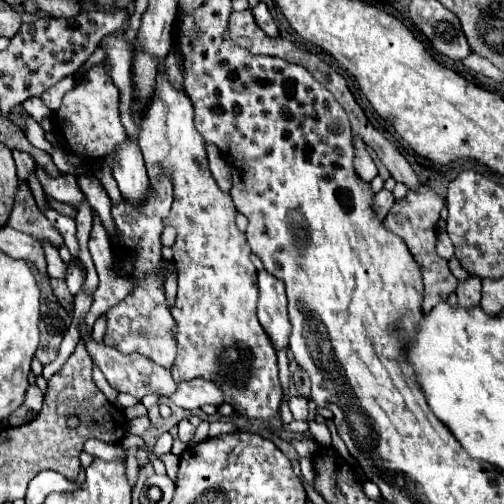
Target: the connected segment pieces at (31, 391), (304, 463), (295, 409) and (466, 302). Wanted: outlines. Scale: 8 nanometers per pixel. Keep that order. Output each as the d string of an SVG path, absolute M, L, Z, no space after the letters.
M30 386L28 390L26 390L26 400L24 400L24 406L28 406L30 410L34 410L34 412L38 412L40 408L42 408L42 392L40 392L40 388L38 386Z
M300 458L300 469L302 476L307 480L307 482L313 486L315 473L314 473L314 467L312 459L310 458Z
M292 396L288 400L288 406L290 406L290 412L294 414L296 420L308 420L308 400L306 398Z
M470 276L468 280L460 282L458 290L456 290L456 296L458 296L458 306L476 308L480 304L480 278Z

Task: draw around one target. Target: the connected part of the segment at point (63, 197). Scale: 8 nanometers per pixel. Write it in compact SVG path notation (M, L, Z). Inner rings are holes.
M36 166L36 178L40 182L40 186L44 188L44 194L58 200L58 202L66 202L66 204L74 204L76 208L80 206L84 194L78 188L76 176L72 174L62 174L58 178L52 178L44 172L44 168Z

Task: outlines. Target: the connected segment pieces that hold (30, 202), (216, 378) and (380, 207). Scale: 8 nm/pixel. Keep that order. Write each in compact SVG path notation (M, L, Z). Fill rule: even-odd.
M20 182L20 188L16 192L16 202L14 202L14 210L10 214L8 226L18 230L18 232L24 232L24 234L28 234L36 240L46 240L54 248L62 248L62 244L64 244L60 232L38 210L38 206L34 202L34 196L24 182Z
M120 34L106 36L102 48L108 54L106 64L110 66L110 76L120 88L122 124L128 138L142 148L150 180L156 184L156 176L166 174L174 184L174 204L166 218L166 224L178 230L176 244L172 246L178 274L178 294L170 308L176 320L172 328L176 340L172 376L176 382L192 378L212 380L238 414L270 420L276 416L284 392L278 380L276 350L256 318L256 268L250 262L246 238L236 228L234 202L230 194L218 188L210 174L204 138L194 128L192 102L184 92L176 92L170 86L160 64L156 94L138 126L130 116L134 44L126 44L124 34Z
M380 190L378 194L376 194L376 198L374 198L374 212L376 212L376 216L378 218L384 218L386 214L388 214L388 208L394 204L394 196L392 196L392 192L390 190Z

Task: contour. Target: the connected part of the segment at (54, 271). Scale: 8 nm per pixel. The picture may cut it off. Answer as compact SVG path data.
M42 244L44 252L46 252L46 260L48 260L48 274L50 278L56 280L66 280L66 264L62 262L58 250L54 250L50 244Z

